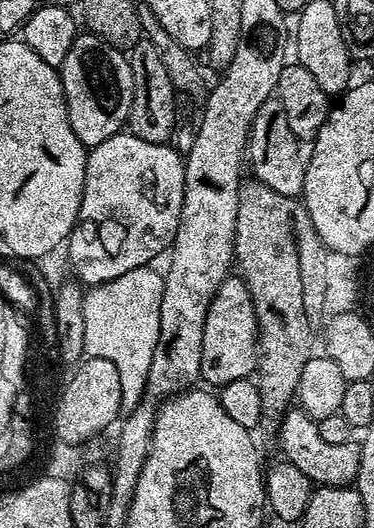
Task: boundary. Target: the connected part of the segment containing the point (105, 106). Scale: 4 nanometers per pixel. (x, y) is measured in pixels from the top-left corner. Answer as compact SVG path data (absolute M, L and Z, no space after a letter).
M77 33L66 60L58 67L64 99L68 105L70 128L85 148L102 144L127 127L130 104L134 100L134 76L125 51L116 50L97 34Z

